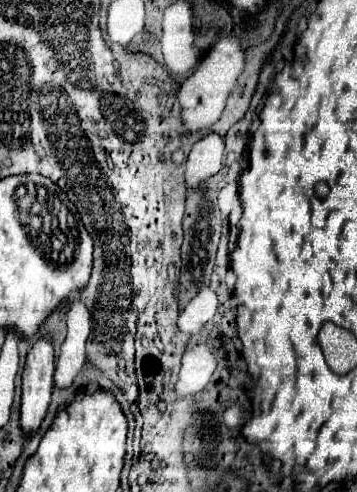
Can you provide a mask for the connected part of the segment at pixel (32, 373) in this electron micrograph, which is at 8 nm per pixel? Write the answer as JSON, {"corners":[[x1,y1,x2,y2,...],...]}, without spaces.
{"corners":[[50,338,36,340,26,356,26,366,22,372,22,416,20,426,26,436,30,436,42,422,50,392,54,386,54,346]]}

